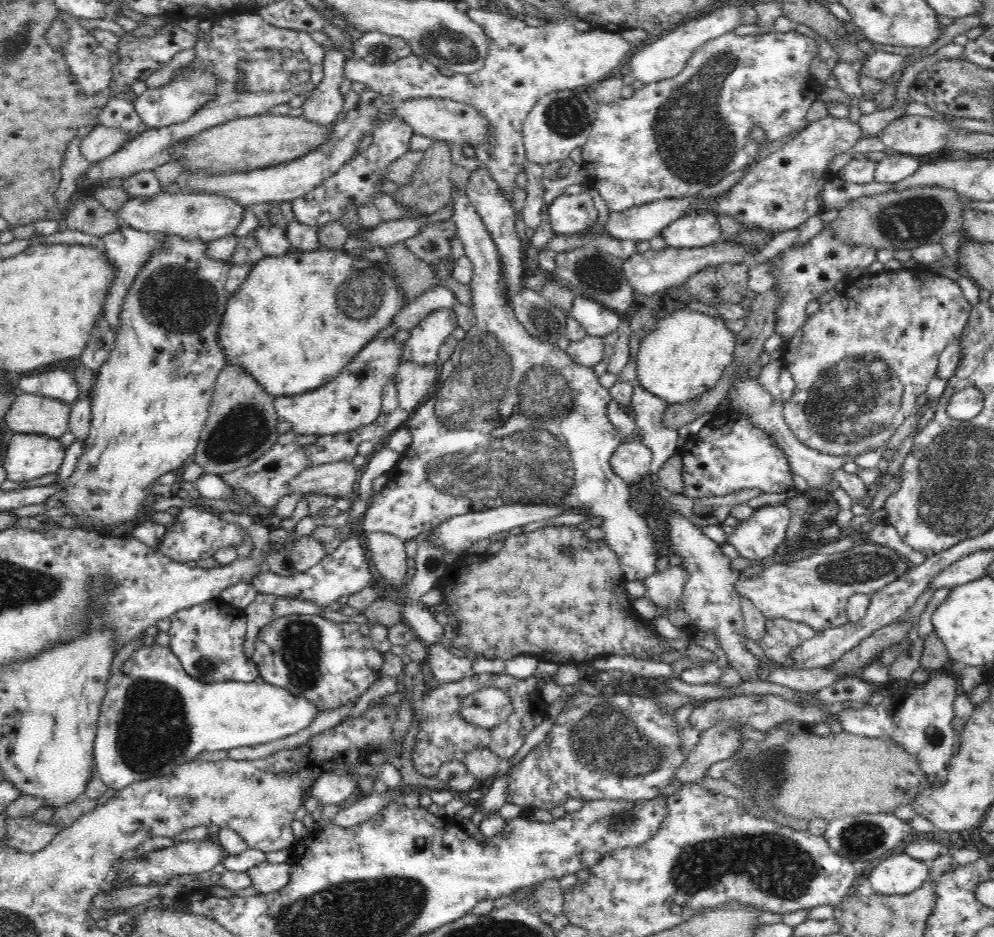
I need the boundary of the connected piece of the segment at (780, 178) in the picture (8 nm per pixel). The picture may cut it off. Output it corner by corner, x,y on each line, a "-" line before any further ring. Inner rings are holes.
828,115
812,121
795,139
762,159
755,167
748,167
743,179
716,196
718,200
710,209
716,216
730,215
743,226
772,231
774,235
796,229
824,209
817,196
823,184
835,177
828,164
834,157
842,160
862,136
860,123
852,122
848,117

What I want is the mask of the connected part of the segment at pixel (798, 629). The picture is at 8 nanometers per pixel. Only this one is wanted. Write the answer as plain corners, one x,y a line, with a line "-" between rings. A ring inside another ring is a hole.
765,618
765,632
760,648
773,662
784,667
794,662
792,652
800,646
804,640
810,640
816,634
815,628
802,622
794,622
786,618

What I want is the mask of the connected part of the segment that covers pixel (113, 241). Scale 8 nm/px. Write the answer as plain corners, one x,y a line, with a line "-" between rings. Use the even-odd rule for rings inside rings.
125,225
114,230
114,232
102,235
101,239
103,244
102,249
105,252
106,257
108,257
108,262
110,262
110,265
116,269
116,278
114,278
114,282
112,282
112,286
110,286
110,290
108,290
106,304
104,304
105,318
108,320
110,327
115,330
116,334
116,330
118,330
118,326
120,326
119,314
122,312
122,308
124,308
124,300
126,296
128,296
128,290
131,290
132,282
134,282
134,278
140,274
140,270
144,268
144,264
148,264
148,260
152,258
152,253
158,247
161,247
161,240
157,240
155,234
145,233

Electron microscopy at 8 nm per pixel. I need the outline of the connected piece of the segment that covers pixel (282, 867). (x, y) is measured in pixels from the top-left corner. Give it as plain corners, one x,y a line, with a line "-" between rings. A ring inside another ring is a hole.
267,860
252,866
247,873
254,889
262,894
277,892
285,888
291,878
291,866
289,863
270,864

